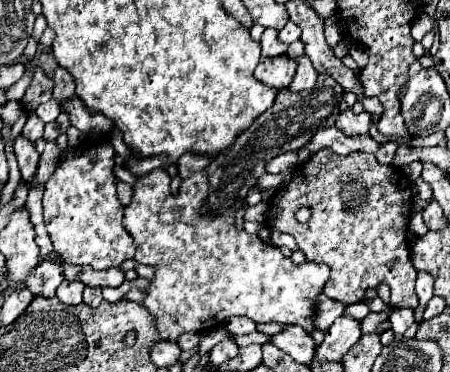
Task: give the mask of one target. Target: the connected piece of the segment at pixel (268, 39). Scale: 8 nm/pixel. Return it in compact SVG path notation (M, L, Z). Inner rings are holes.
M264 29L262 39L260 39L260 45L262 45L262 57L284 55L286 53L286 47L288 47L288 45L284 45L284 43L278 41L278 33L274 29Z

